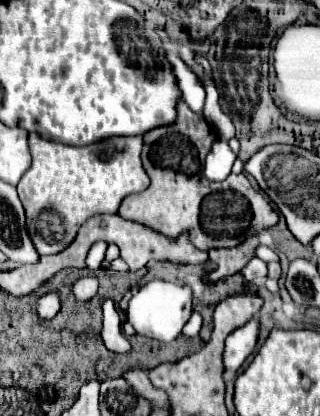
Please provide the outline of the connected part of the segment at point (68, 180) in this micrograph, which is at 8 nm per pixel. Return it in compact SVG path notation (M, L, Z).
M36 134L28 136L28 146L32 154L30 170L18 182L18 196L26 210L26 230L28 236L40 256L44 254L58 254L68 248L78 232L78 228L96 214L116 214L120 202L130 196L138 194L148 188L148 174L144 174L140 162L142 150L142 136L128 136L128 138L108 138L88 146L64 146L56 142L48 142Z

